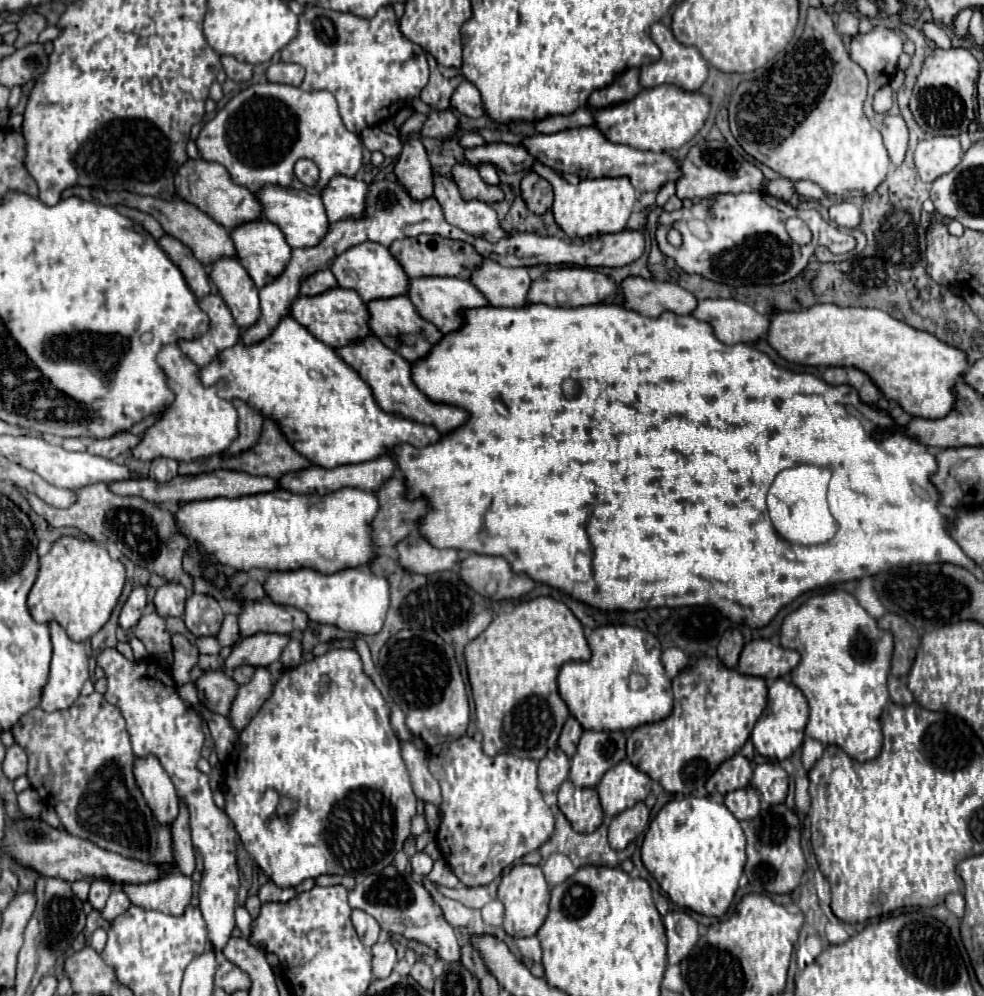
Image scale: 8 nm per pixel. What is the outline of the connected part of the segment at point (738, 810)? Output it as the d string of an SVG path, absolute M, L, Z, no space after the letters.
M752 787L736 789L724 797L724 805L732 811L732 815L736 815L738 821L748 821L754 819L760 811L760 795Z

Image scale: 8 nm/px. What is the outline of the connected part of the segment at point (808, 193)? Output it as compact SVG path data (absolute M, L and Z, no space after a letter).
M796 181L794 191L798 195L802 195L804 199L822 199L822 197L826 197L826 193L820 187L816 187L816 183L812 183L812 181Z

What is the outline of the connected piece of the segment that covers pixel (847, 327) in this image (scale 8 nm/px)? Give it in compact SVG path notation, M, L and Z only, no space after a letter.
M812 305L804 311L786 311L778 313L770 321L768 331L770 345L788 361L800 365L840 365L840 367L860 367L860 371L872 375L880 391L902 405L910 415L924 419L946 417L956 405L956 381L964 377L968 369L968 355L962 349L956 349L948 343L942 343L936 335L928 331L914 329L880 309L862 309L862 307L838 307L838 305Z

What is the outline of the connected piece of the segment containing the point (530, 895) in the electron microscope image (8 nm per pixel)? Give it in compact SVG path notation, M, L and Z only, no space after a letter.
M516 865L508 875L502 877L502 883L498 887L498 899L506 907L504 931L510 937L530 937L530 935L536 935L536 931L542 927L548 915L550 887L538 865Z

